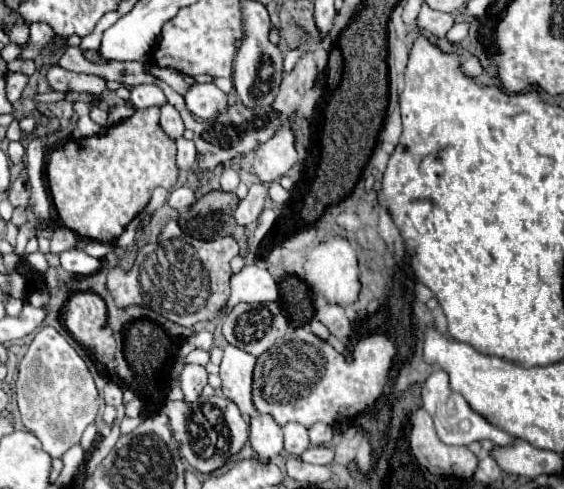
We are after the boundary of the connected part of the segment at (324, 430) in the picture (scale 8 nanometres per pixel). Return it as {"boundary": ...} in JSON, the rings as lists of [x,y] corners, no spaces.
{"boundary":[[[317,422],[309,428],[309,438],[313,446],[321,446],[321,444],[329,444],[333,438],[333,426],[325,424],[325,422]]]}

